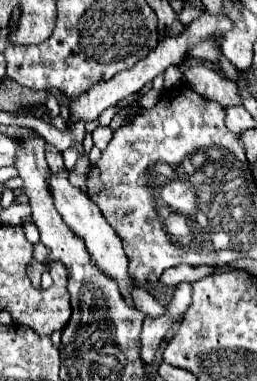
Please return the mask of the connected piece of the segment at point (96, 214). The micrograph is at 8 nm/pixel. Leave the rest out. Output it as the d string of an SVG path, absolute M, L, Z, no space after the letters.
M61 169L57 173L49 171L47 173L47 183L49 183L49 191L53 195L53 201L55 201L55 207L59 211L59 215L63 217L63 221L79 235L85 239L85 245L91 253L91 259L95 265L101 267L101 271L105 271L109 277L113 277L119 285L121 285L121 293L125 293L125 301L129 301L129 305L133 305L133 299L131 299L131 277L127 273L127 257L123 253L123 245L121 245L121 239L117 237L117 233L113 231L113 227L107 223L107 219L103 217L101 209L81 191L77 189L75 185L71 185L69 181L69 171L67 169Z

